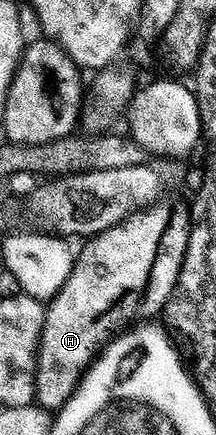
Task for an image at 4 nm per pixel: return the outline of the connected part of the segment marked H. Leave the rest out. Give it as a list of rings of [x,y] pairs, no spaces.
[[[164,204],[150,205],[128,215],[124,222],[106,233],[93,237],[79,251],[78,261],[62,292],[47,303],[44,336],[36,356],[36,402],[49,412],[63,410],[72,399],[86,371],[100,358],[102,351],[119,335],[119,328],[110,328],[110,304],[132,284],[142,284],[150,268],[156,242],[166,222]]]

